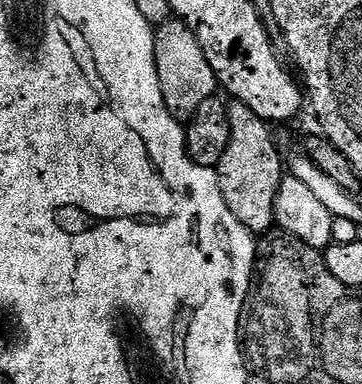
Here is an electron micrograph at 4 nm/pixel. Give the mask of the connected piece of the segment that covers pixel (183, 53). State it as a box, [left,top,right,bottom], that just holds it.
[154,18,217,120]

